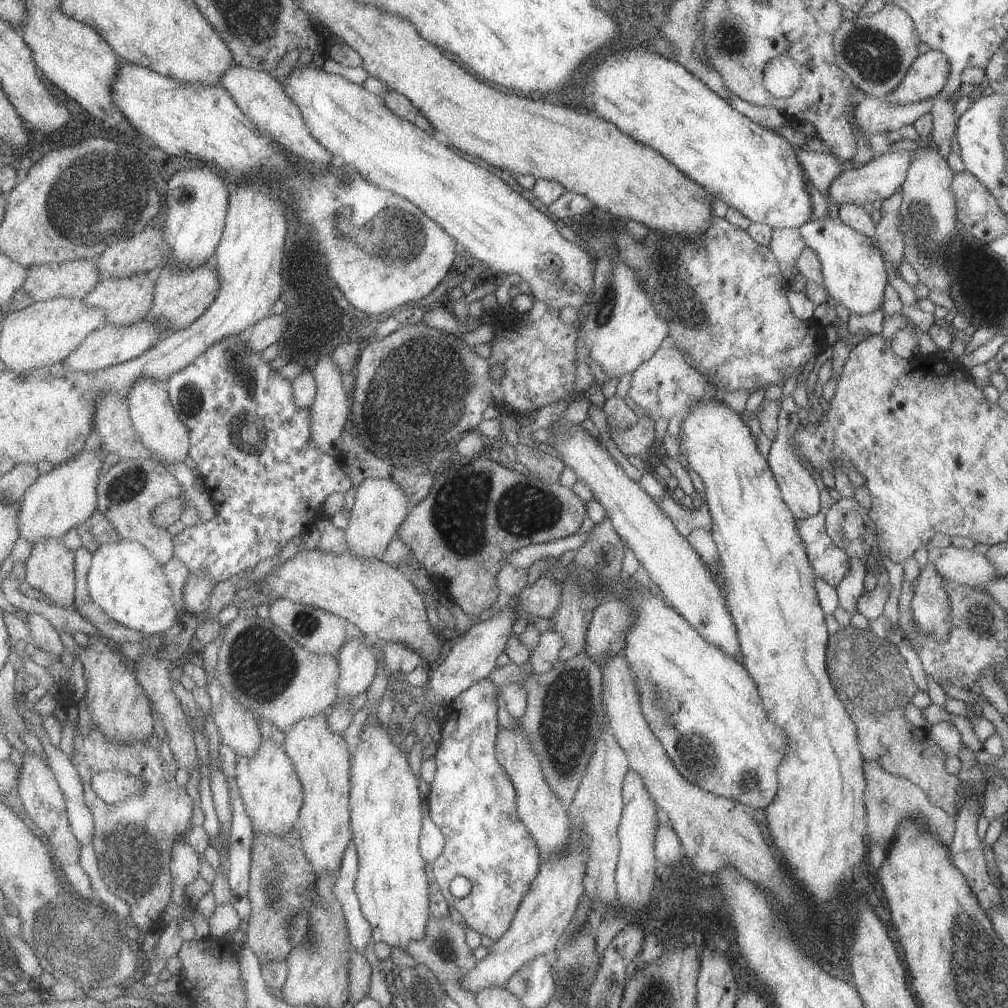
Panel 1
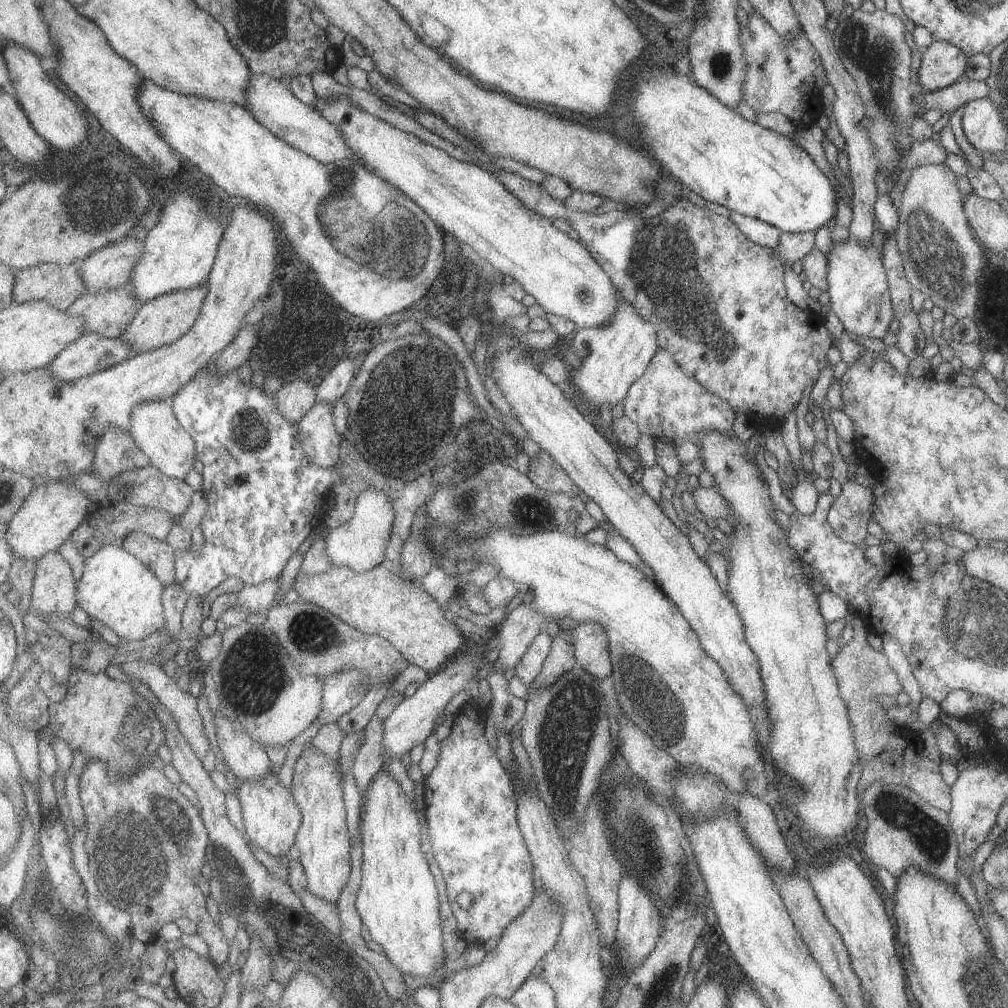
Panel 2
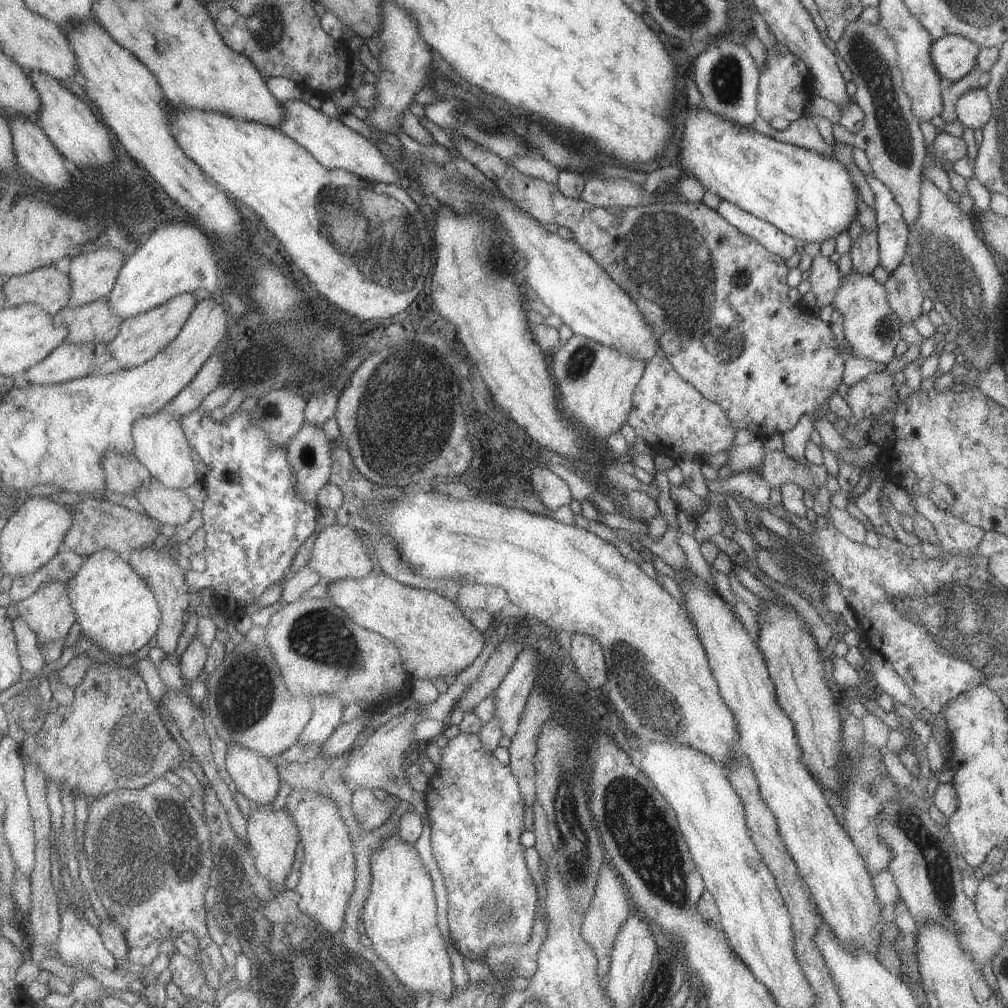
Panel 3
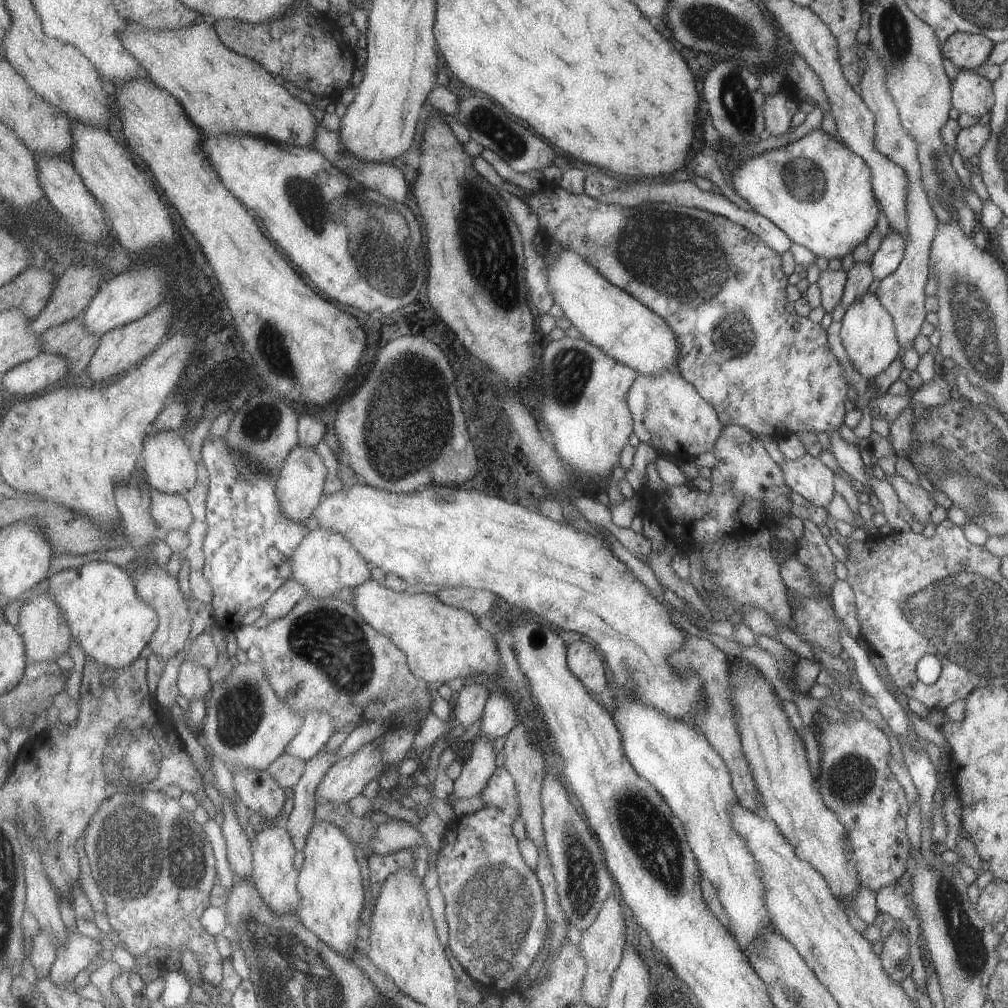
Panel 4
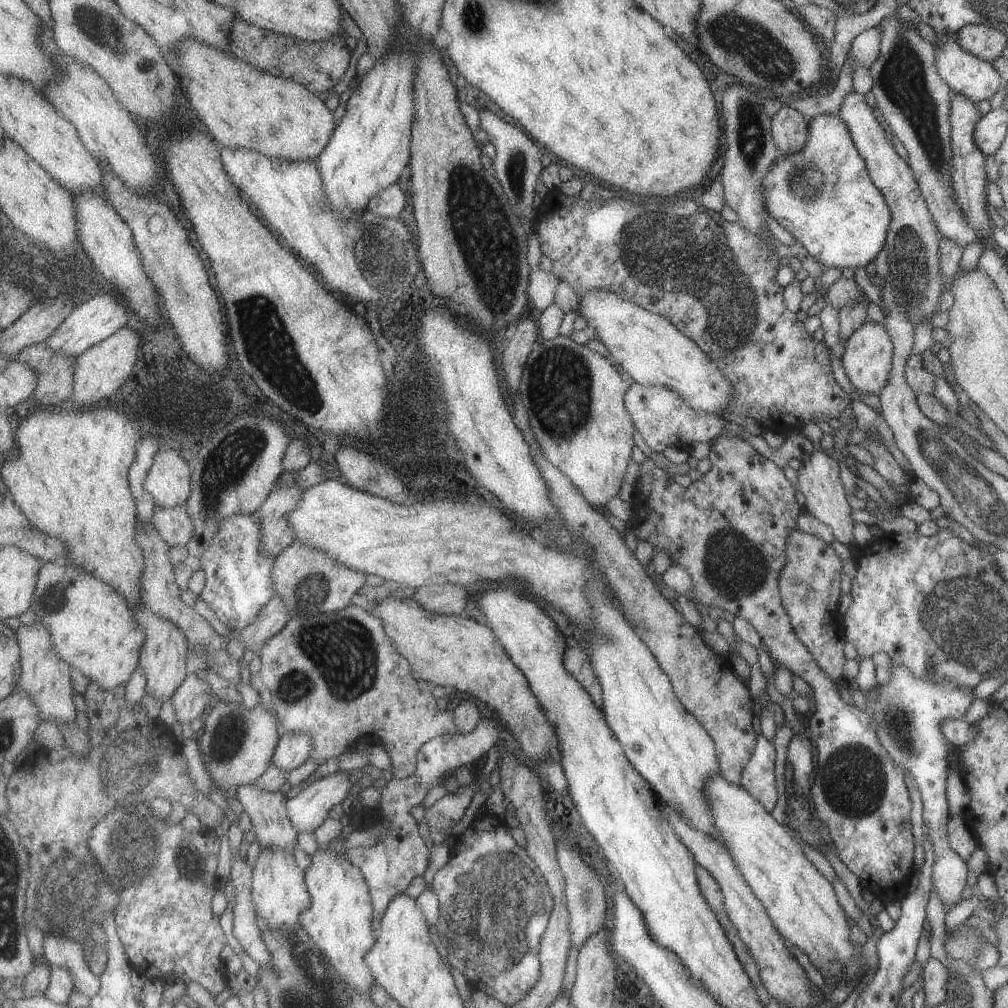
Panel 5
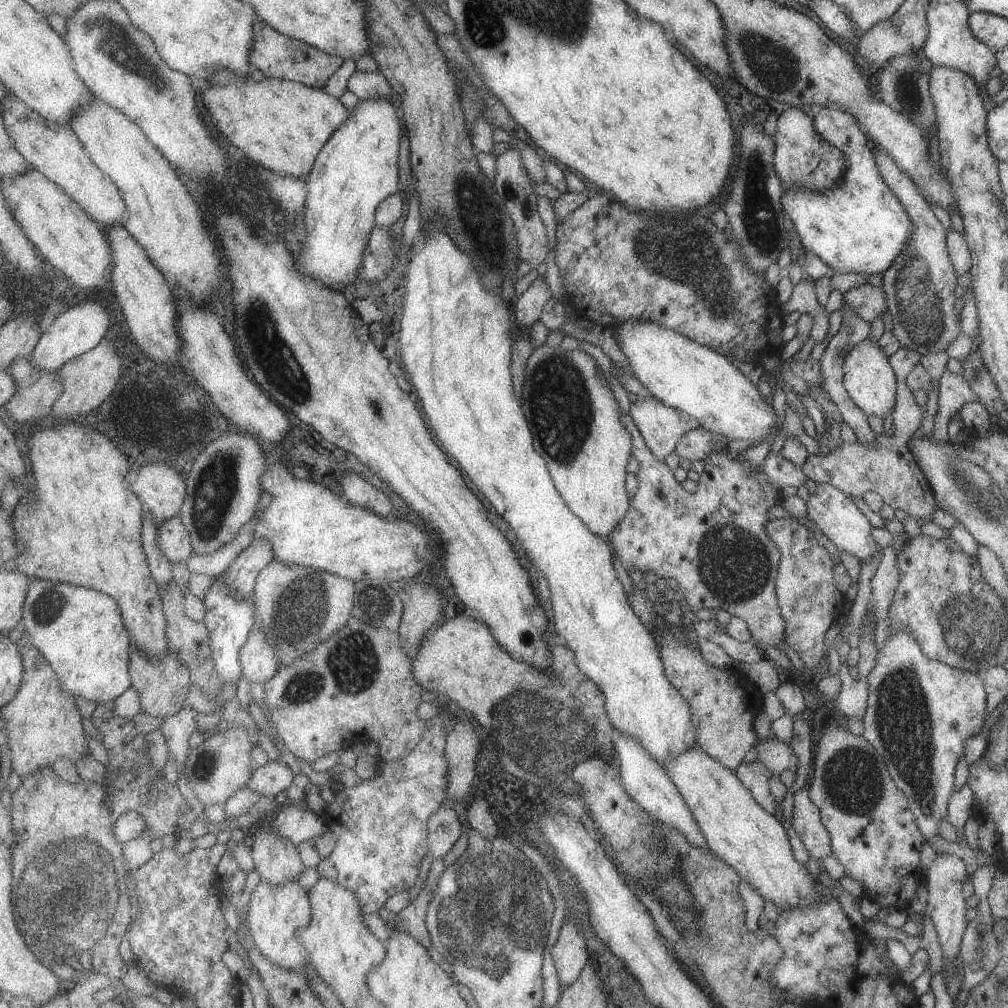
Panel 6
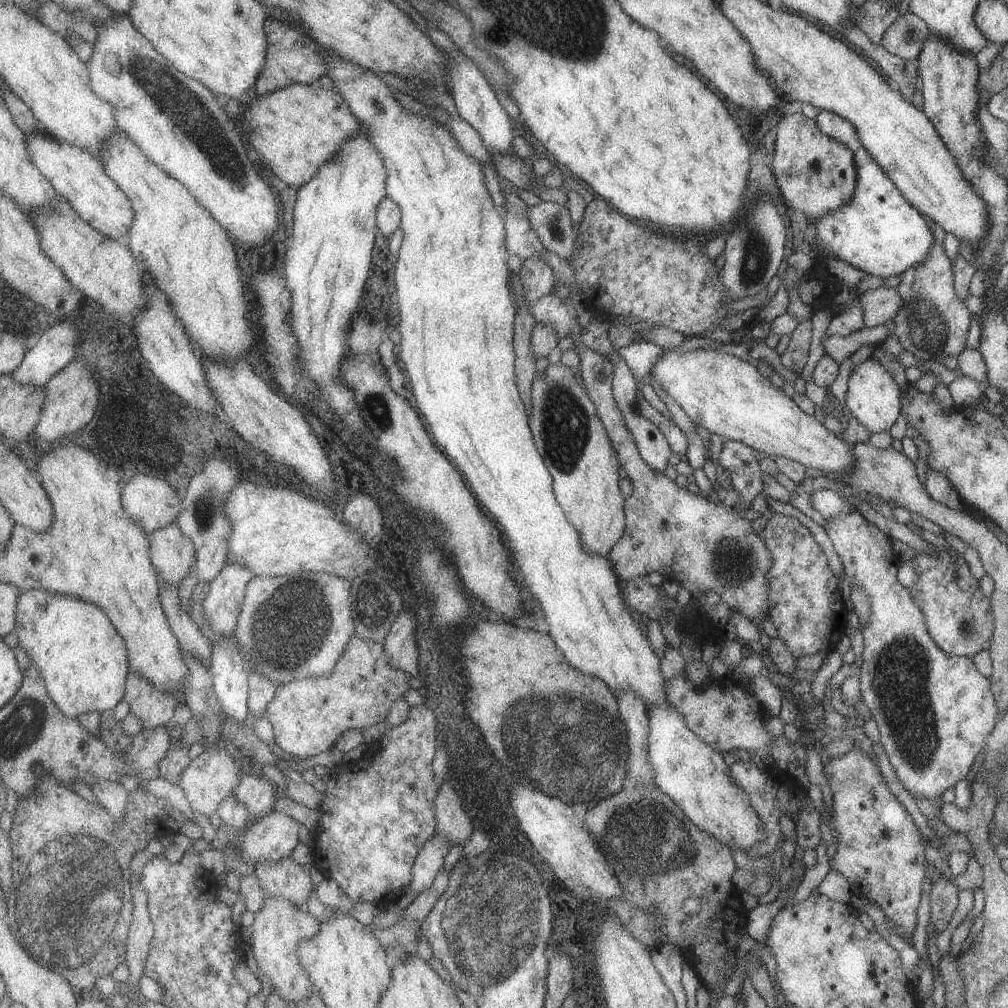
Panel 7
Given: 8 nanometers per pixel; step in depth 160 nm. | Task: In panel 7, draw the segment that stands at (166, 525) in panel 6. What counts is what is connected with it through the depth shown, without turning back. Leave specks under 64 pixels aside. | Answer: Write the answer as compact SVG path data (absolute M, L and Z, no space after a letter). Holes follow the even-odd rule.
M176 522L150 538L152 561L159 575L178 586L195 564L196 544Z

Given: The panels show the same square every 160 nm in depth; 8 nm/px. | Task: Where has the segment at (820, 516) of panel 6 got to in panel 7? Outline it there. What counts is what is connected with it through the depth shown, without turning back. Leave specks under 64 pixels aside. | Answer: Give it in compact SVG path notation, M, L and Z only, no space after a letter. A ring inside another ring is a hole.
M849 511L846 513L838 514L833 518L825 520L823 524L823 530L827 538L833 545L835 554L839 557L842 564L842 570L847 575L850 583L853 585L859 585L869 596L871 616L869 622L861 629L863 637L863 651L860 658L859 667L860 674L858 675L858 683L860 688L860 698L862 702L867 706L871 713L871 720L875 721L881 746L887 755L889 764L895 772L897 780L902 784L903 788L907 790L912 797L923 797L927 800L933 800L934 798L940 798L944 790L947 790L949 786L953 786L956 782L959 782L966 774L969 773L971 764L973 764L973 758L977 756L977 753L982 750L985 739L991 734L994 729L994 724L998 716L998 710L996 709L996 702L993 698L989 679L983 677L969 657L949 656L946 652L943 652L930 637L930 634L926 631L923 615L917 605L912 601L908 590L899 584L896 579L896 570L898 566L898 558L892 551L889 536L885 535L877 526L869 523L863 518L858 511Z

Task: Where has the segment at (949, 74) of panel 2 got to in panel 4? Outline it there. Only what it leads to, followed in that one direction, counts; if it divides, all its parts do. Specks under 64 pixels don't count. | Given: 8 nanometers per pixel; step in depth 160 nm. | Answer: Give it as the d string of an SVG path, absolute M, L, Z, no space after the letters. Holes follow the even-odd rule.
M950 34L940 45L940 54L958 70L975 70L986 62L995 43L983 35Z

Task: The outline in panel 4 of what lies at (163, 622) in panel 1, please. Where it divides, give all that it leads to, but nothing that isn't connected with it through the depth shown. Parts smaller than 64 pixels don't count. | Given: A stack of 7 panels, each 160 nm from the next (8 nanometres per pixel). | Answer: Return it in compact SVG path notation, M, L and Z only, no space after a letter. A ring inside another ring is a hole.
M93 561L89 564L67 569L50 578L51 593L65 609L72 626L73 641L80 645L86 658L96 660L107 668L122 669L129 666L152 642L160 618L156 608L138 592L136 581L127 568L109 561Z

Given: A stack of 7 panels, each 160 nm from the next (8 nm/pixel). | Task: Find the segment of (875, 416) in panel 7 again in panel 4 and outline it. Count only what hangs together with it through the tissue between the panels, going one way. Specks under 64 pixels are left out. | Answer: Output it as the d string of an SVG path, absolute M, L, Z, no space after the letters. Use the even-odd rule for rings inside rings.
M864 292L854 300L845 310L840 321L840 338L852 367L867 380L873 380L881 370L887 368L891 361L898 356L900 344L896 339L896 332L891 315L883 308L878 298Z

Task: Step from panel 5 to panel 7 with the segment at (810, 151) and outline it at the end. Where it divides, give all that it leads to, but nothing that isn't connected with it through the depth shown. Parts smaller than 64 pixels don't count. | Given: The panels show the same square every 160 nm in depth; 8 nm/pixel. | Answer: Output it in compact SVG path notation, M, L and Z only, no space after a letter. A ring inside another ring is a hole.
M821 109L814 121L824 135L844 144L853 153L856 181L849 201L809 224L815 231L811 246L865 274L884 279L925 260L932 245L926 216L909 204L885 176L873 157L863 148L853 125L847 119Z

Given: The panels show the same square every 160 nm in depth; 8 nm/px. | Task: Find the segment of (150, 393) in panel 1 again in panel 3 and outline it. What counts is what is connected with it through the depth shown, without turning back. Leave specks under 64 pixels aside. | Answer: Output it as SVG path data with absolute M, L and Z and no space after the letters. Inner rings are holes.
M170 408L163 409L161 414L155 413L153 416L137 419L134 424L134 437L136 440L134 453L153 473L154 478L176 489L186 489L198 481L199 468L195 460L196 450L189 442L180 418L173 414Z

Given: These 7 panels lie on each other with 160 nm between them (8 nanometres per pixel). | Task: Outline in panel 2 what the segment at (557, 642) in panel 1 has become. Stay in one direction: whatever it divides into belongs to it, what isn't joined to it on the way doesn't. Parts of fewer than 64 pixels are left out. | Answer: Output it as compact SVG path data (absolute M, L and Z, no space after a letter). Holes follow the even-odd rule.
M546 632L537 634L509 675L516 676L525 686L531 685L542 669L551 641Z

